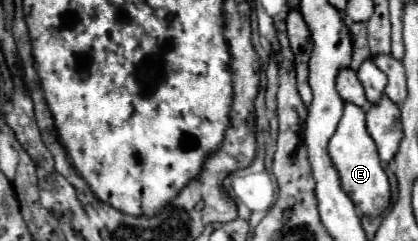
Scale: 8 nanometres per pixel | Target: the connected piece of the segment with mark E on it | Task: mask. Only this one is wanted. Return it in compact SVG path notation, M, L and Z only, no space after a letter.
M354 104L344 106L344 116L338 124L338 130L328 142L328 156L340 176L342 190L352 198L356 210L362 216L370 216L370 218L384 214L384 210L390 206L390 198L392 198L390 182L380 164L374 140L366 132L366 114L362 108L354 106Z

